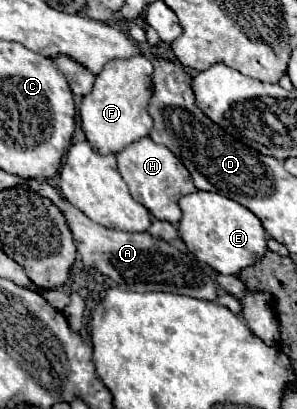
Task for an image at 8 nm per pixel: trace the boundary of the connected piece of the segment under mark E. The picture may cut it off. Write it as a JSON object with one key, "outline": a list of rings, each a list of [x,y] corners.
{"outline":[[[195,191],[179,199],[183,213],[179,235],[187,249],[201,261],[223,275],[237,275],[241,269],[255,265],[267,251],[267,233],[261,221],[243,205],[211,191]]]}

